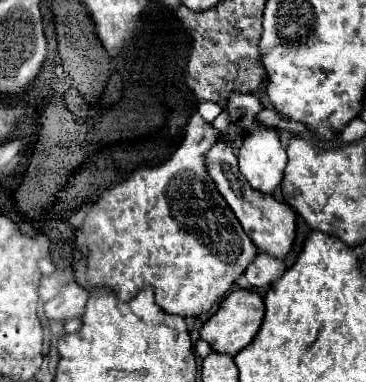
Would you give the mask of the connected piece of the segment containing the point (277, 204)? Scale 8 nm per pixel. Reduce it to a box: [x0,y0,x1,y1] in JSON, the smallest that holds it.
[206,142,296,258]

